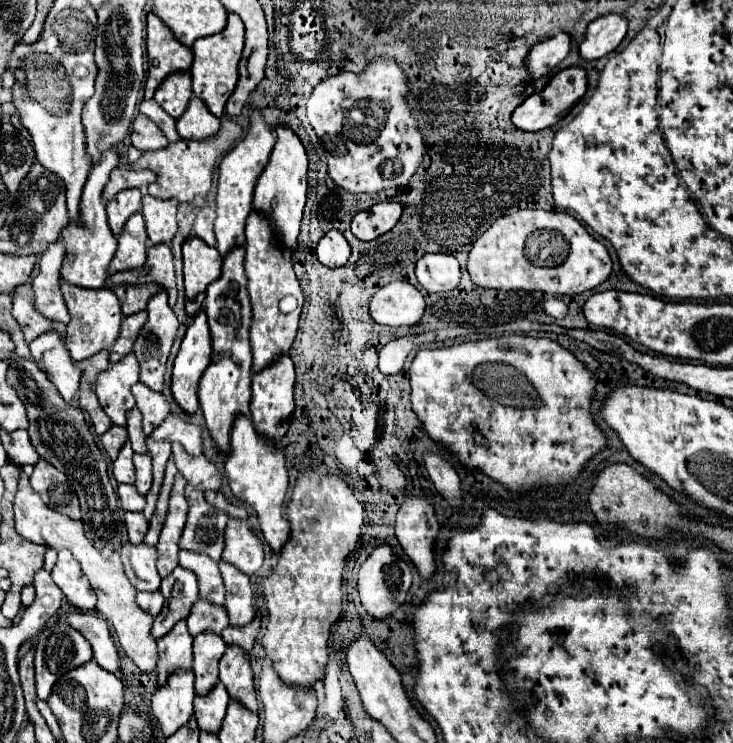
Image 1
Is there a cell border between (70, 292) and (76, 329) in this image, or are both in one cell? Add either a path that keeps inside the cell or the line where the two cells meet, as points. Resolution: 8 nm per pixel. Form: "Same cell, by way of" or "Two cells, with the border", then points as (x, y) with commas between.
Same cell, by way of (74, 310)

